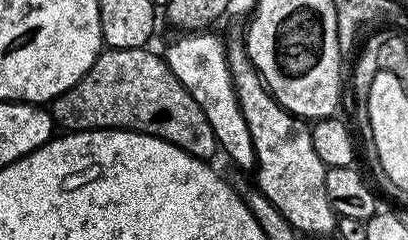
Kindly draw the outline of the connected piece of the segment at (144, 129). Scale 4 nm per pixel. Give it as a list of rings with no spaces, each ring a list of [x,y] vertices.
[[[112,47],[99,52],[85,74],[74,85],[65,89],[49,104],[51,118],[59,123],[64,132],[73,131],[136,131],[142,135],[152,135],[158,139],[169,141],[169,145],[177,145],[185,153],[204,161],[214,160],[219,151],[219,142],[213,133],[213,125],[209,125],[209,117],[193,101],[189,89],[177,81],[177,77],[169,69],[166,58],[162,54],[154,55],[147,47],[137,49],[117,49]]]

